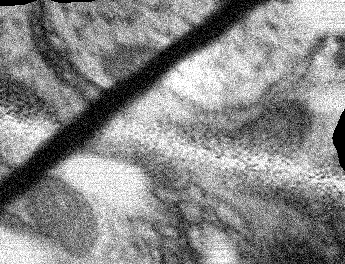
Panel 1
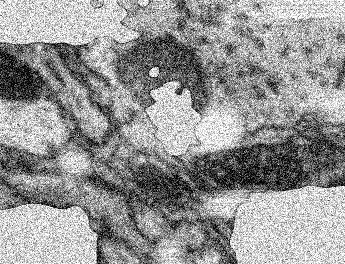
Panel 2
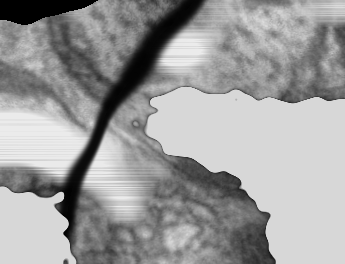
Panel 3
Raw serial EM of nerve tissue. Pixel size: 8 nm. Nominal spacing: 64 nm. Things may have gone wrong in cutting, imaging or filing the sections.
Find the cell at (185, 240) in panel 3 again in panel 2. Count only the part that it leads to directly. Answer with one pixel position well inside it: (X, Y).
(189, 237)

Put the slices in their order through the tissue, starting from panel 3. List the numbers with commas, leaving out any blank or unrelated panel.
3, 1, 2

